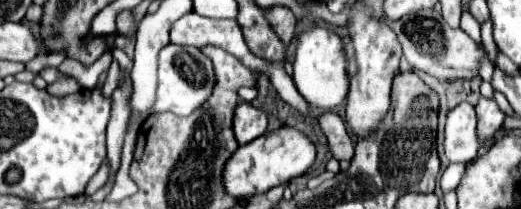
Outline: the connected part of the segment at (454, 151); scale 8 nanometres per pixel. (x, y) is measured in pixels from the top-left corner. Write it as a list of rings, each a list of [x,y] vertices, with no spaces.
[[[460,103],[448,113],[444,129],[444,153],[450,163],[470,163],[486,145],[494,145],[498,135],[482,139],[476,129],[476,113],[468,103]]]

